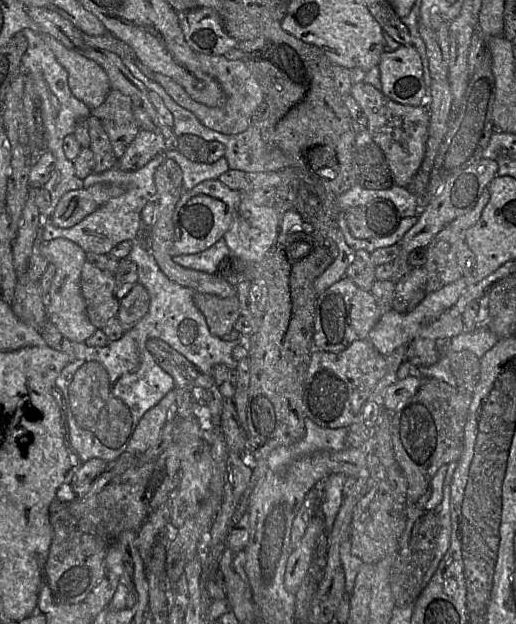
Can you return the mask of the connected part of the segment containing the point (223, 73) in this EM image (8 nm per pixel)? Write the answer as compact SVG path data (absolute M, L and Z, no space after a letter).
M195 52L202 71L216 80L225 94L224 102L217 107L208 107L193 100L187 92L170 77L154 73L152 80L163 87L173 101L192 112L207 128L222 134L242 133L252 125L252 118L264 100L260 83L244 60L228 60L224 55L208 55Z

